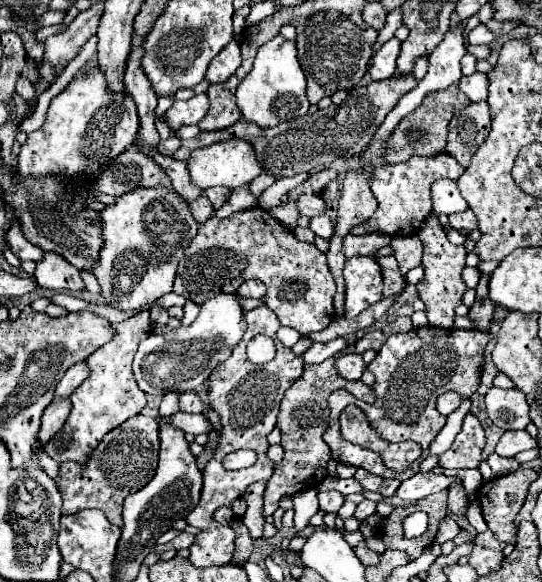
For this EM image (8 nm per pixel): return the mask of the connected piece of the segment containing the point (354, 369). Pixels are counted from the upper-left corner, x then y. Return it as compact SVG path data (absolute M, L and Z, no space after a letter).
M342 354L336 358L336 370L346 380L360 380L366 364L360 354Z

